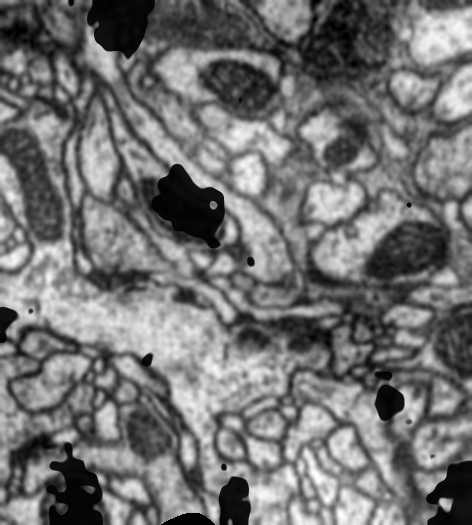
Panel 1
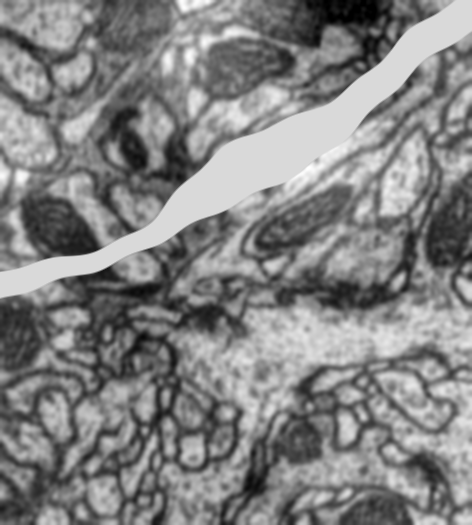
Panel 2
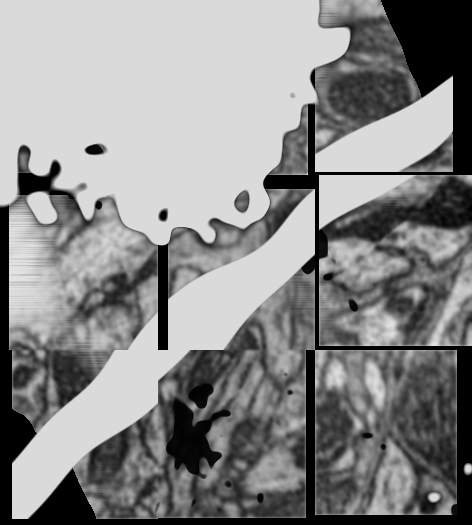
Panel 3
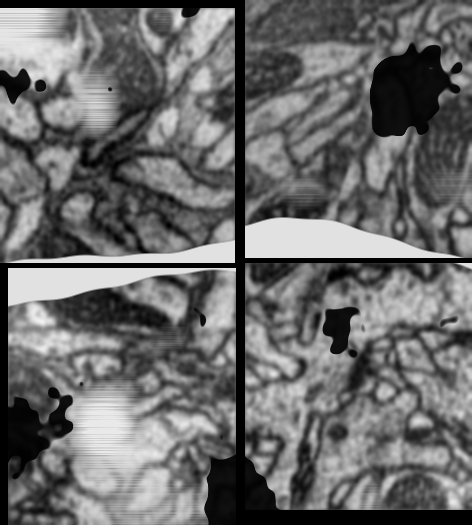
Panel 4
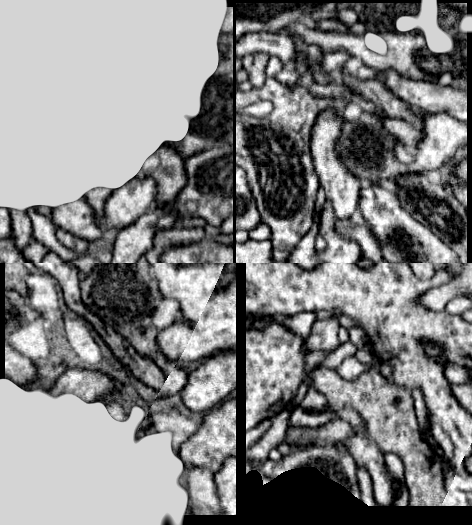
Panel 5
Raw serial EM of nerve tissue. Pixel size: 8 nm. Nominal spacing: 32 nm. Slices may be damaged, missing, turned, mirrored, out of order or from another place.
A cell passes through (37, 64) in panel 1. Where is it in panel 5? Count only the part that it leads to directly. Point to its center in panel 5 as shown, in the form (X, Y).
(254, 64)

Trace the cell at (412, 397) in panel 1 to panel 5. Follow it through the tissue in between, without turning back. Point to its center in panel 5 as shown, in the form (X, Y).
(128, 203)

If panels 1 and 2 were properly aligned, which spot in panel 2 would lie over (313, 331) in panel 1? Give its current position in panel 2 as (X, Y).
(145, 329)

